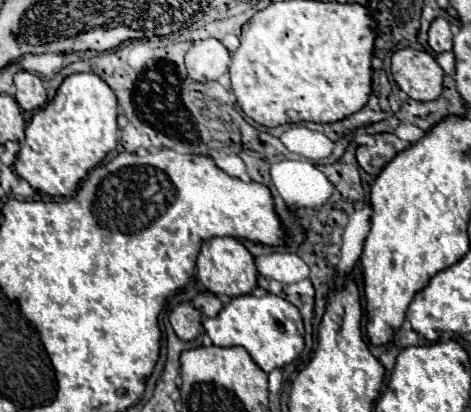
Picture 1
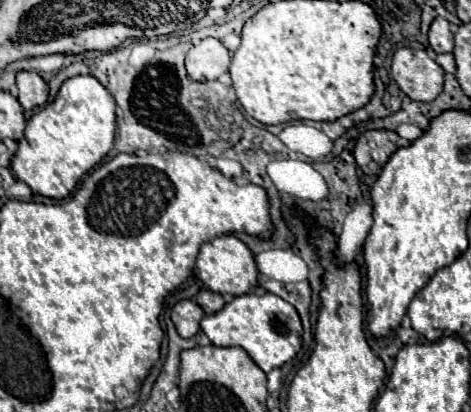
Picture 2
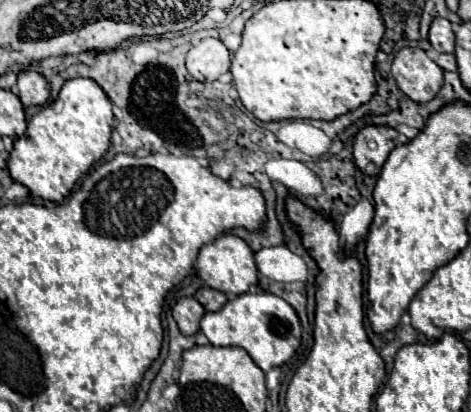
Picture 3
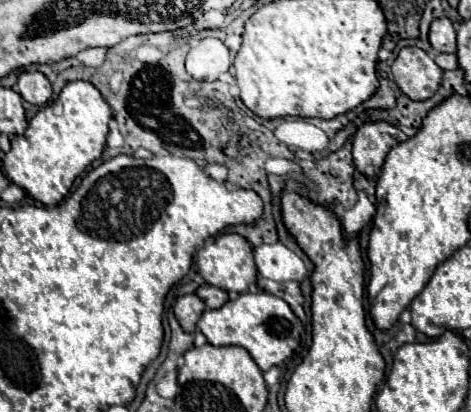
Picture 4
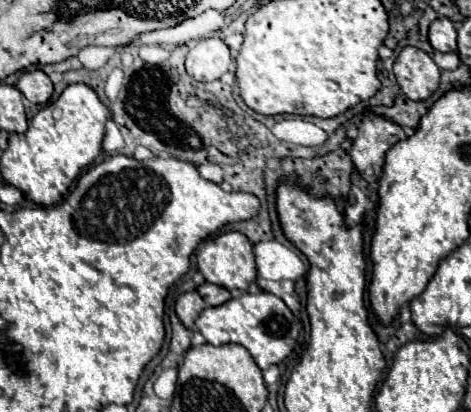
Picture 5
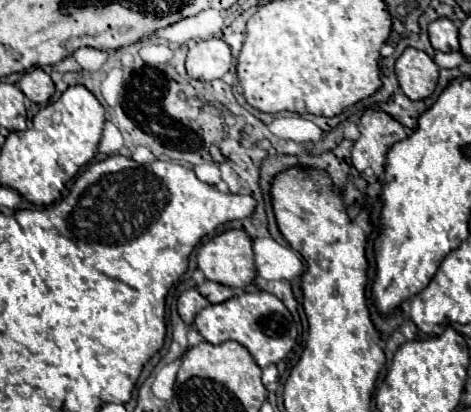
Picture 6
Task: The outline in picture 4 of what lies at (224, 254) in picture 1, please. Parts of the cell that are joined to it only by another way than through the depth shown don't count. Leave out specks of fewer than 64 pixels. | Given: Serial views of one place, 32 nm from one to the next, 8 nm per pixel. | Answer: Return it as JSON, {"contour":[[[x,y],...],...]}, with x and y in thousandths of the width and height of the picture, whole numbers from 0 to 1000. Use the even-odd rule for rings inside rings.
{"contour":[[[467,568],[450,587],[442,587],[433,602],[425,602],[420,621],[416,621],[416,646],[420,646],[420,665],[433,675],[437,689],[459,694],[476,709],[514,714],[548,675],[535,597],[522,587],[522,578],[514,578],[505,568]]]}

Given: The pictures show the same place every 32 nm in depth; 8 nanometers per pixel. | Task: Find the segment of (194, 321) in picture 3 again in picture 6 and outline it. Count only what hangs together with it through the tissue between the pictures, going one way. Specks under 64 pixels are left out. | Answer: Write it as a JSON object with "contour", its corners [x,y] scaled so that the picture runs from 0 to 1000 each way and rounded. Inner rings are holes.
{"contour":[[[403,699],[403,704],[386,709],[382,723],[378,723],[378,762],[382,762],[382,772],[386,772],[399,791],[412,786],[416,762],[420,762],[429,748],[437,748],[437,743],[442,743],[442,728],[433,728],[433,718],[425,718],[425,709],[420,709],[416,699]]]}

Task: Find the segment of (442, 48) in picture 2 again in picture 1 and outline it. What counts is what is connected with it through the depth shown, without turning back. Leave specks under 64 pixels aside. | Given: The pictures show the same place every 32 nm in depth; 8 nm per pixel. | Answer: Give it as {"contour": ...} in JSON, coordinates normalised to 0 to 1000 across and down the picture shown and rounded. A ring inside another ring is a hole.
{"contour":[[[930,39],[909,73],[909,112],[917,126],[934,131],[947,121],[960,121],[960,78],[955,78],[955,53],[938,39]]]}

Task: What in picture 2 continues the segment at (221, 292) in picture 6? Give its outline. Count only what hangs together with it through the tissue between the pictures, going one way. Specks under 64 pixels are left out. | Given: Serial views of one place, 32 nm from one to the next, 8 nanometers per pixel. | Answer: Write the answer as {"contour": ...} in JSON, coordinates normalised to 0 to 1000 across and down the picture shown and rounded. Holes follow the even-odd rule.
{"contour":[[[425,704],[412,723],[412,733],[437,757],[437,762],[459,762],[471,743],[476,743],[476,728],[467,714],[459,709],[446,709],[446,704]]]}

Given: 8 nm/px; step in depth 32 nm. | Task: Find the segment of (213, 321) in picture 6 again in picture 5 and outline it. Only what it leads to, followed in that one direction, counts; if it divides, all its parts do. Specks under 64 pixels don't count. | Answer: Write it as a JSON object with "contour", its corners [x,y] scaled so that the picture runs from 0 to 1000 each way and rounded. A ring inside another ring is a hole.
{"contour":[[[518,709],[510,723],[493,723],[476,733],[467,748],[437,748],[420,767],[416,796],[454,840],[471,840],[471,835],[518,840],[556,898],[599,879],[633,830],[628,767],[616,757],[603,728],[594,728],[573,709],[544,709],[544,714]]]}

